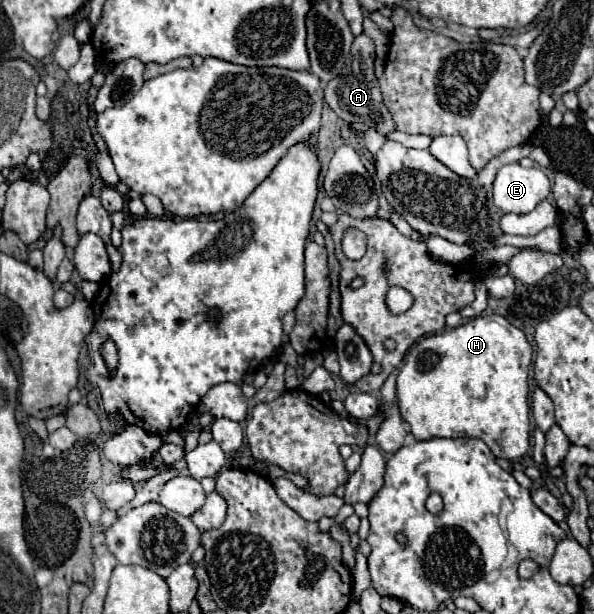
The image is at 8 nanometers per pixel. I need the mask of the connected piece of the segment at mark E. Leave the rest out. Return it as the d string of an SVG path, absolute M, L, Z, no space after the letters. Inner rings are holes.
M505 164L493 182L493 202L503 212L527 214L551 192L549 178L539 168Z

